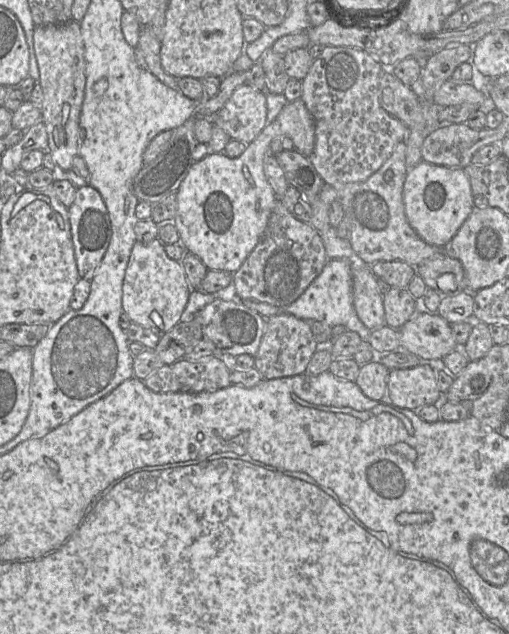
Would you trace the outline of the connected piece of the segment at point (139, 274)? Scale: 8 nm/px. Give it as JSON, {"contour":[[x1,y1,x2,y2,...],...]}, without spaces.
{"contour":[[153,239,148,243,137,241,134,244,125,272,122,295,123,312,130,320,159,334,164,334,185,317,185,308,191,291,181,262,167,256,165,245,159,239]]}

